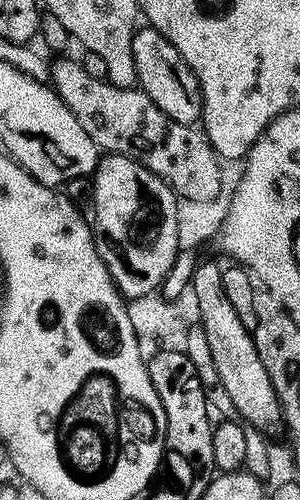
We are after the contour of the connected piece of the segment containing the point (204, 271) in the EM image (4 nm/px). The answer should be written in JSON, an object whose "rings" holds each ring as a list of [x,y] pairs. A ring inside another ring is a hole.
{"rings":[[[205,259],[198,264],[191,284],[198,294],[201,324],[205,328],[210,354],[213,355],[214,366],[217,368],[219,387],[230,396],[239,419],[245,425],[251,426],[255,431],[271,434],[284,423],[282,406],[278,402],[274,382],[270,382],[270,374],[266,374],[266,366],[258,355],[253,329],[245,326],[242,318],[238,318],[238,313],[234,311],[234,306],[226,295],[224,268]]]}

